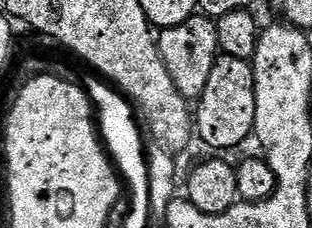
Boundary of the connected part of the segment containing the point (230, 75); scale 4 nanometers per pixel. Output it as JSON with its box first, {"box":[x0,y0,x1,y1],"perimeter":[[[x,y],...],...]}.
{"box":[196,54,256,151],"perimeter":[[[222,54],[216,60],[212,68],[212,76],[208,76],[208,84],[204,84],[204,92],[196,99],[196,134],[206,146],[211,146],[211,151],[234,150],[247,137],[254,133],[254,121],[256,120],[256,80],[254,68],[250,62],[236,60],[236,56]]]}

